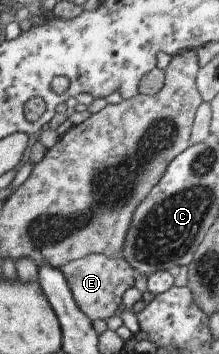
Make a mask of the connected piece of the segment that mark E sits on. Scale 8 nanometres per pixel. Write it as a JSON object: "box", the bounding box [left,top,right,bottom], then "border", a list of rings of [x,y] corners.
{"box":[59,253,135,321],"border":[[[103,253],[87,254],[78,260],[71,260],[59,268],[69,288],[70,294],[80,312],[91,321],[115,317],[121,296],[134,284],[135,270],[120,256],[107,256]]]}

